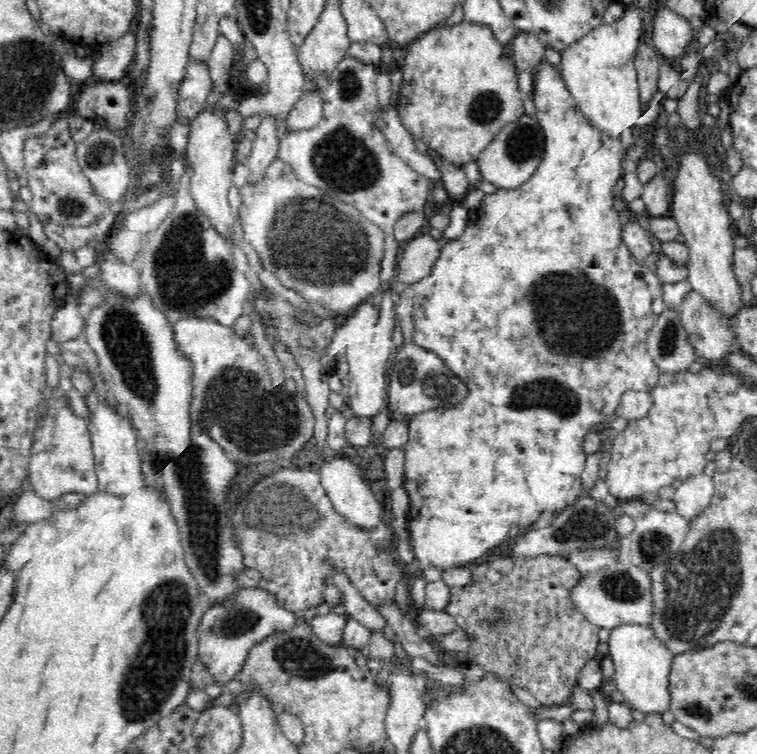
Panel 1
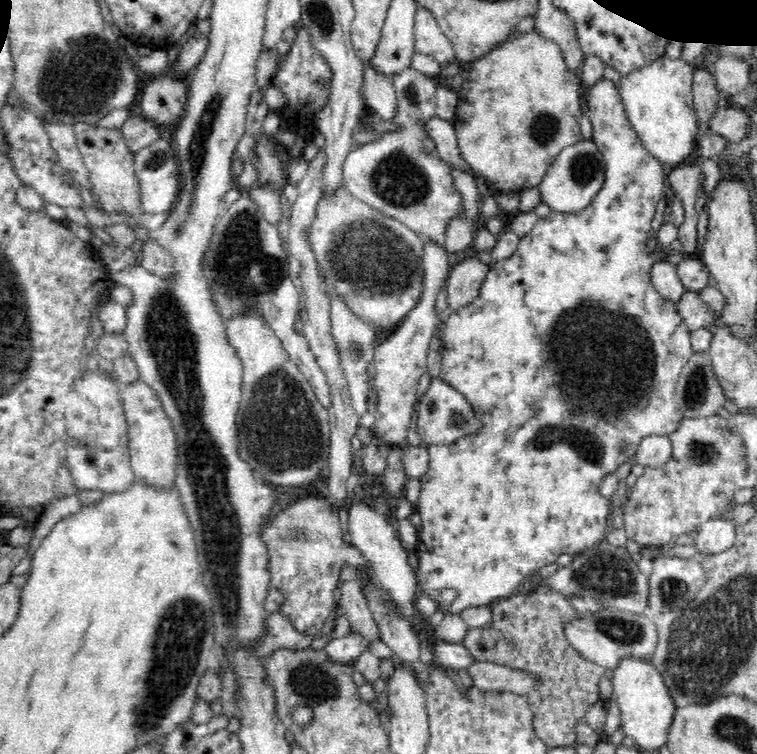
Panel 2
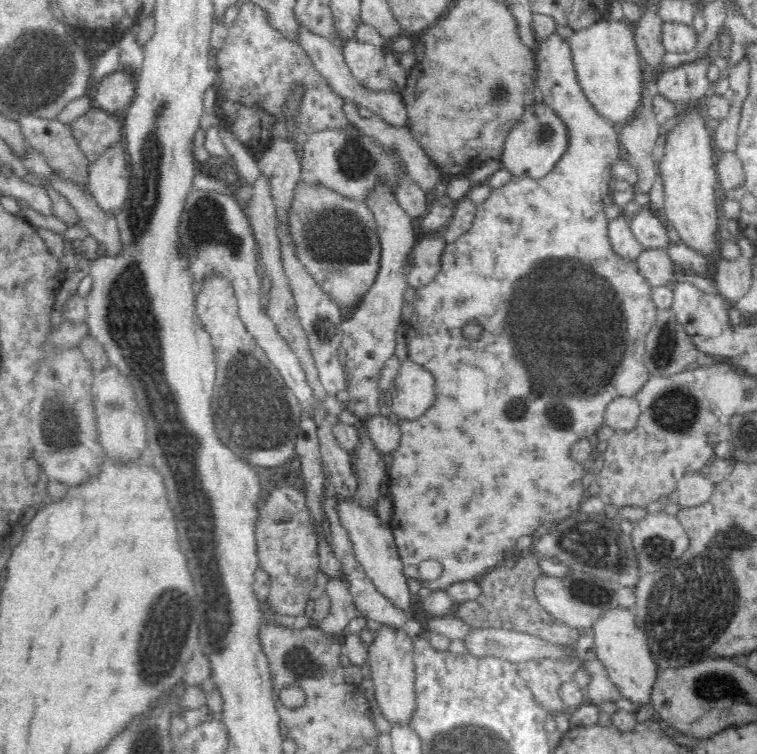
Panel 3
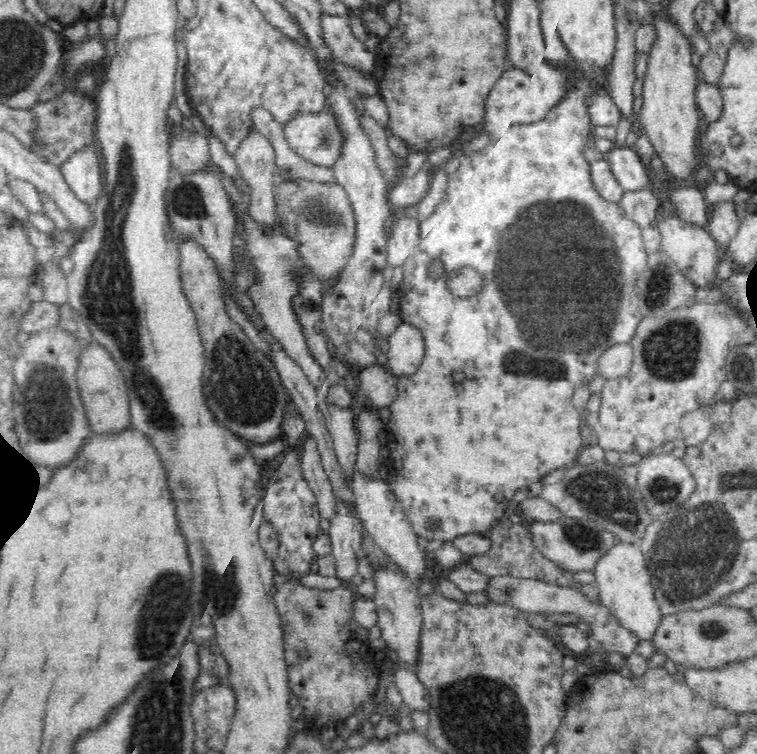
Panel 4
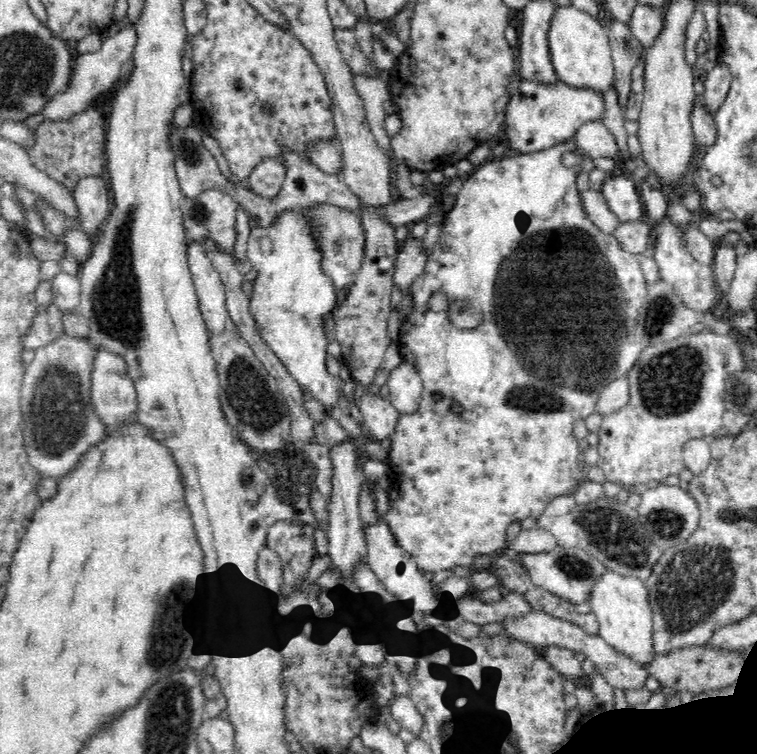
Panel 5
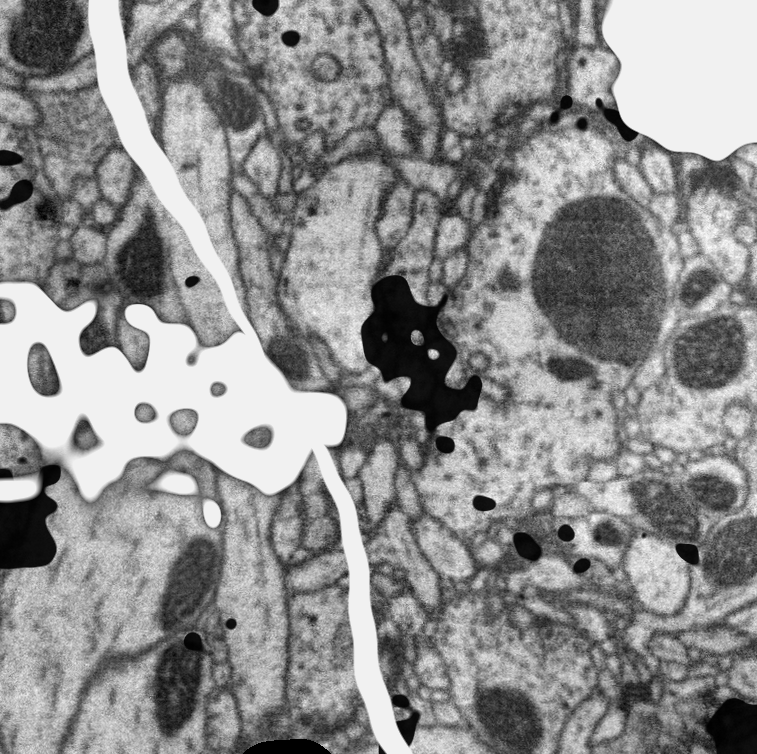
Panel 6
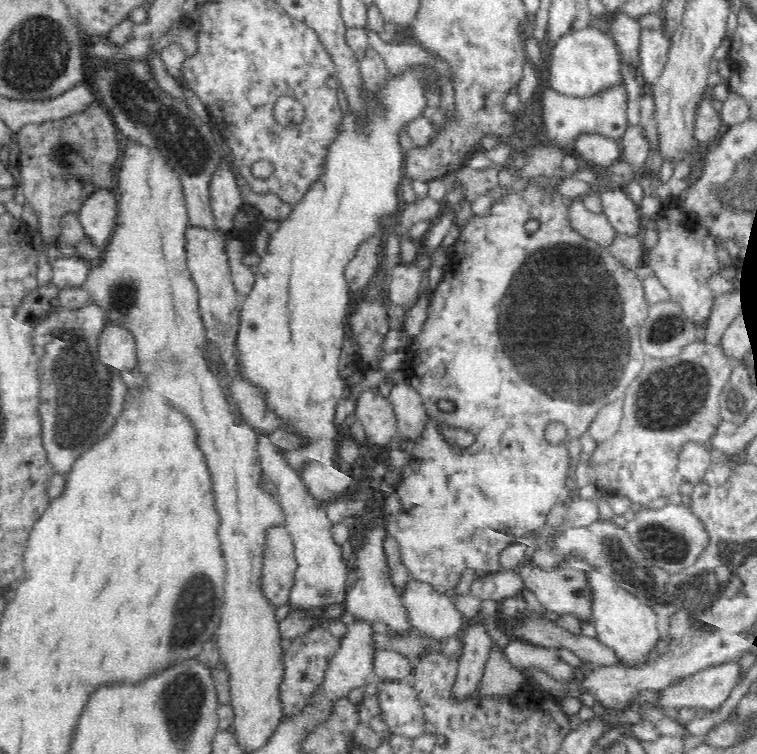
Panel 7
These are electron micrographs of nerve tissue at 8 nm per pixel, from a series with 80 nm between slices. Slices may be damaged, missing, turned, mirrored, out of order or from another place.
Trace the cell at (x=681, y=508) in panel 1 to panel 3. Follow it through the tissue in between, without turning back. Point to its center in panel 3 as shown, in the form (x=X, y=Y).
(x=695, y=490)

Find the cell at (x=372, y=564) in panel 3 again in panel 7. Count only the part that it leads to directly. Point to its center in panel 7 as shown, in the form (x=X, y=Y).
(x=433, y=613)

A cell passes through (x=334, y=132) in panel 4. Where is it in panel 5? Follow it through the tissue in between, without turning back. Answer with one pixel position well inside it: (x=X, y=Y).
(x=325, y=154)

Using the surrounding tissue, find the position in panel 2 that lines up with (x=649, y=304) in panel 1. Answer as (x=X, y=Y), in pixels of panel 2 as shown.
(x=676, y=351)

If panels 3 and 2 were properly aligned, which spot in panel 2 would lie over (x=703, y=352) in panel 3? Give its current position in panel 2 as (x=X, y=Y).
(x=736, y=396)

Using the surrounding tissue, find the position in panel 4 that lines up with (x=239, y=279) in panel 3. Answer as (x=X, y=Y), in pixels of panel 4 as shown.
(x=217, y=259)

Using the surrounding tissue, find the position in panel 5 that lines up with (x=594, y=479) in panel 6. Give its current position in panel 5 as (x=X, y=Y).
(x=555, y=512)

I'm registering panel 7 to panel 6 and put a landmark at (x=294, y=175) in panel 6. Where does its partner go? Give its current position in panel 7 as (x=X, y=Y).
(x=254, y=217)

